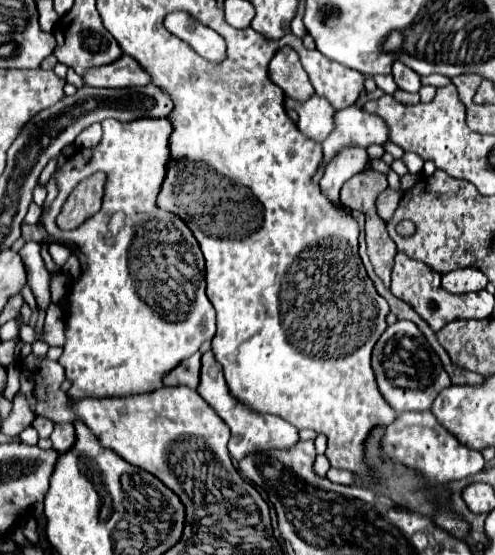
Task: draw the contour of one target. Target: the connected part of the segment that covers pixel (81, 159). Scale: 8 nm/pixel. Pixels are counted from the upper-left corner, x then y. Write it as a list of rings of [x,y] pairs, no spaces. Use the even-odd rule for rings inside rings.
[[[107,119],[101,125],[101,141],[91,149],[75,149],[75,153],[57,169],[59,195],[55,199],[55,209],[47,207],[39,219],[49,239],[71,245],[73,253],[85,257],[81,275],[65,295],[69,313],[65,321],[65,347],[59,363],[65,367],[65,377],[73,383],[67,391],[71,399],[123,397],[157,389],[163,385],[161,377],[165,373],[185,357],[191,357],[203,341],[211,341],[215,335],[215,309],[211,309],[205,295],[205,261],[199,243],[177,215],[155,207],[155,195],[159,193],[159,183],[163,183],[167,165],[167,137],[171,133],[171,123],[165,119],[135,119],[127,123]],[[97,171],[107,175],[101,209],[77,229],[59,231],[55,225],[59,207],[79,181]],[[117,211],[127,215],[127,223],[119,233],[111,233],[107,221]]]

